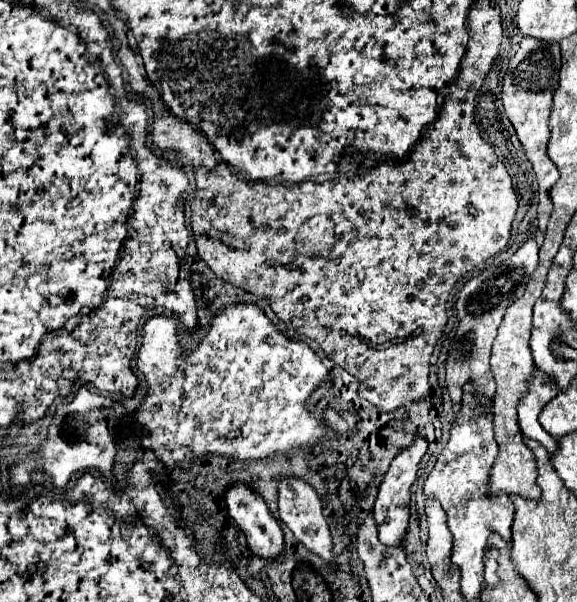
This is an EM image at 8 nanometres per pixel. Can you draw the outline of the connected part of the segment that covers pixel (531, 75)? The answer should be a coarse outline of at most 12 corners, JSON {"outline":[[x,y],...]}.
{"outline":[[524,37],[502,101],[538,177],[540,231],[560,173],[546,155],[560,45]]}

